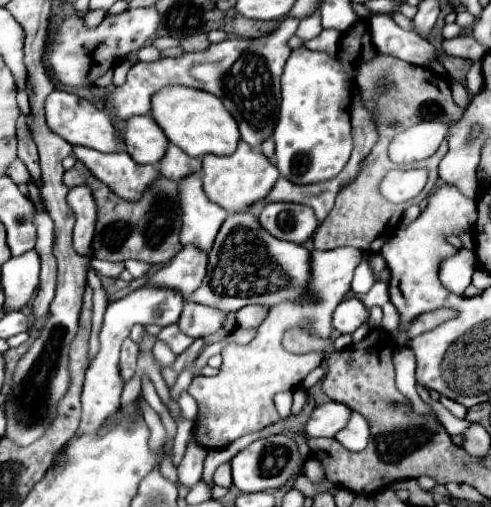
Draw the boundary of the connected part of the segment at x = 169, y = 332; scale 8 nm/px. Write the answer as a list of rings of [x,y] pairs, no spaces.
[[[173,324],[173,326],[165,326],[165,328],[157,334],[157,340],[165,342],[175,354],[185,352],[185,348],[189,348],[189,344],[193,344],[193,338],[181,334],[175,324]]]

